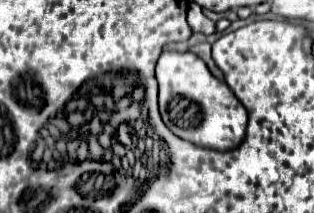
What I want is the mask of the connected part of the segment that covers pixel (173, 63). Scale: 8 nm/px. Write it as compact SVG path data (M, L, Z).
M163 52L157 62L159 82L159 112L165 126L179 138L201 148L233 150L243 142L247 128L247 110L231 92L231 88L217 80L207 64L193 52Z

